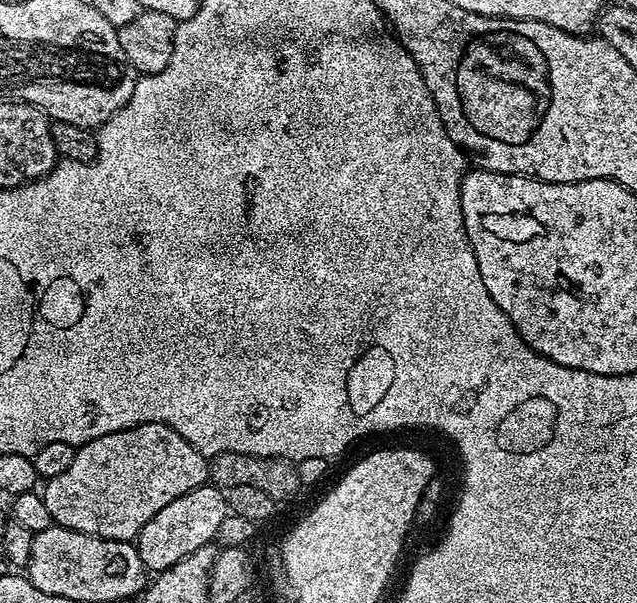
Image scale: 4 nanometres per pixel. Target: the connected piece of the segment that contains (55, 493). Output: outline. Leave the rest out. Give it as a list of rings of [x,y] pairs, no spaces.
[[[141,423],[132,429],[108,433],[82,444],[74,452],[72,465],[68,465],[60,477],[45,480],[40,494],[57,526],[128,543],[137,540],[140,529],[144,529],[144,525],[148,525],[148,521],[152,521],[168,501],[192,493],[207,479],[207,456],[201,455],[180,433],[163,423]]]

